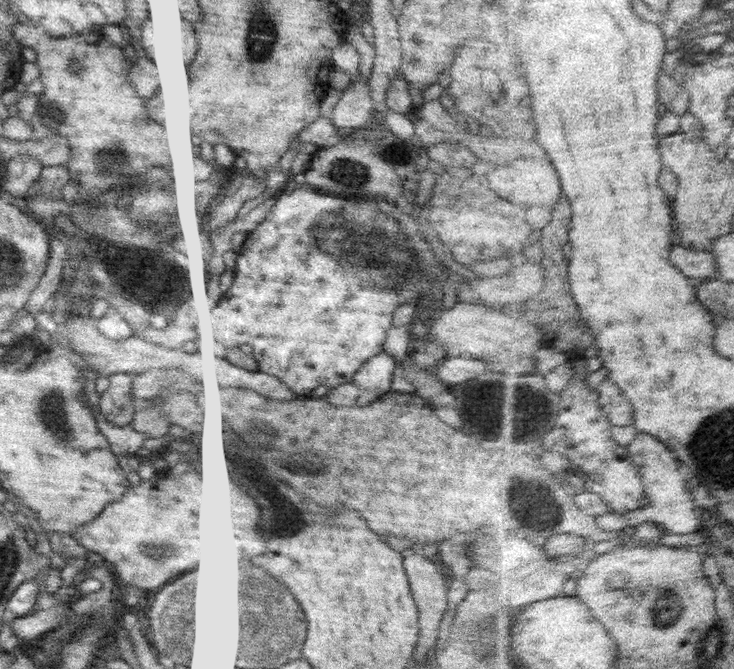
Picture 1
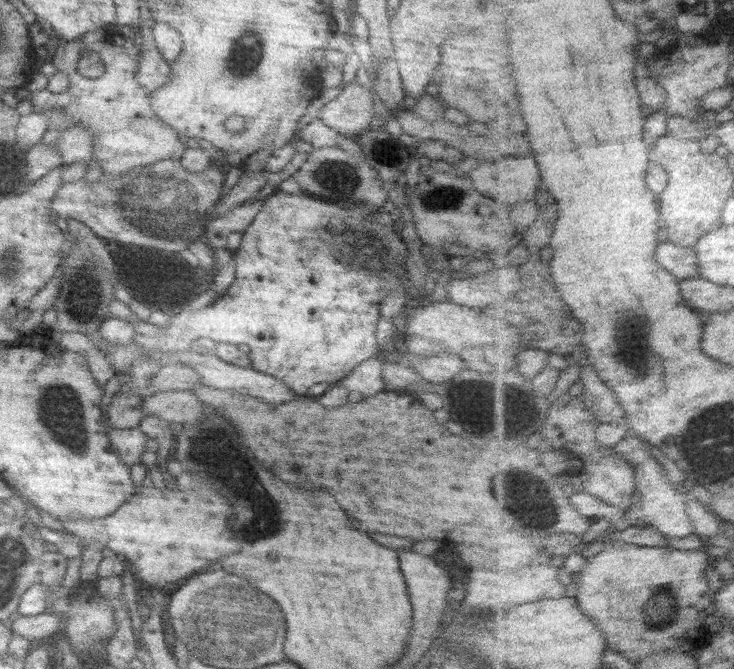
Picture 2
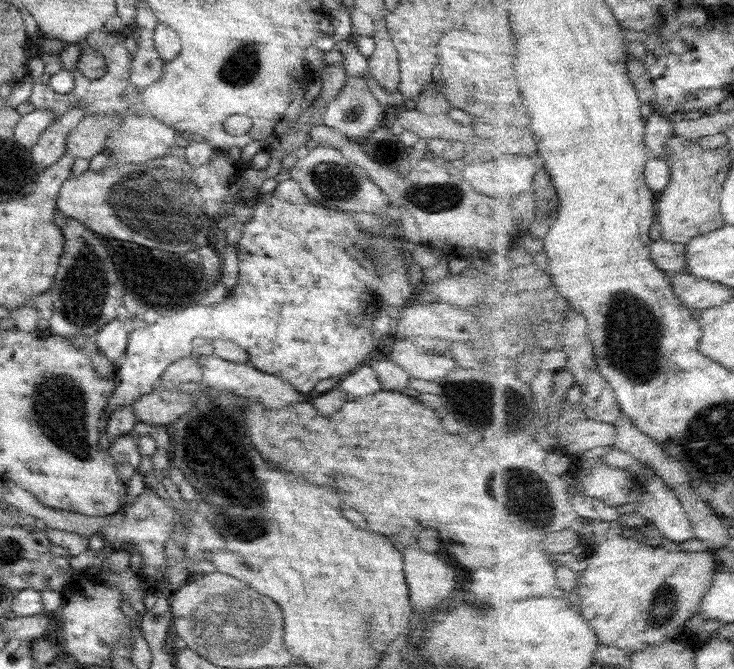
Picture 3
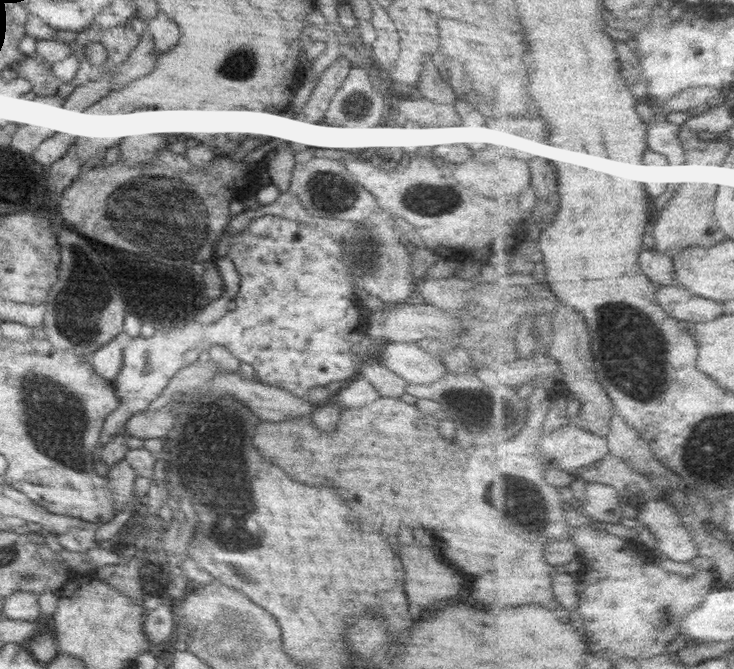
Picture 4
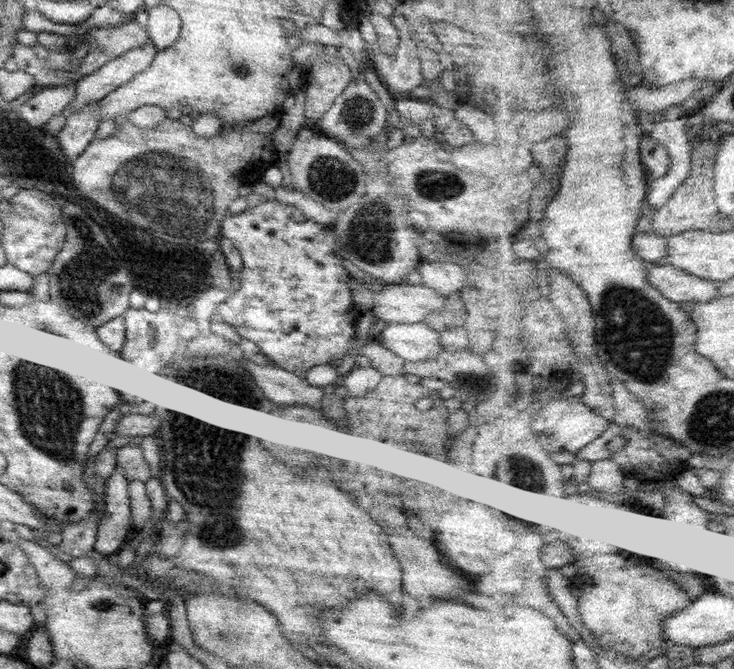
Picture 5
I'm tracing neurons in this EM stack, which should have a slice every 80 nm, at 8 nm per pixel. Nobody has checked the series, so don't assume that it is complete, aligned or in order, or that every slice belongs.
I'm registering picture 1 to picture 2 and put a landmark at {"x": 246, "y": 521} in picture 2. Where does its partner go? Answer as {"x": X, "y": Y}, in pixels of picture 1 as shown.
{"x": 261, "y": 521}

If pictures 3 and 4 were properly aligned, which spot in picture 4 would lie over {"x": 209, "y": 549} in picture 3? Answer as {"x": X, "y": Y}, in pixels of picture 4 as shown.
{"x": 208, "y": 559}

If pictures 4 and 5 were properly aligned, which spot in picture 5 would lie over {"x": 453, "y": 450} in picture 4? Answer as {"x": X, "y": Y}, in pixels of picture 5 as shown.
{"x": 458, "y": 430}

